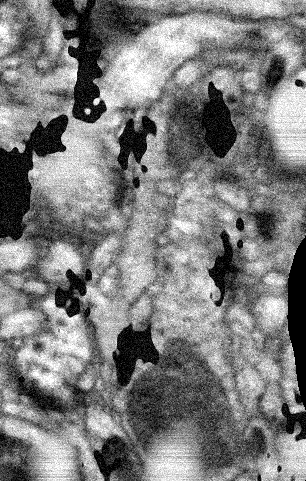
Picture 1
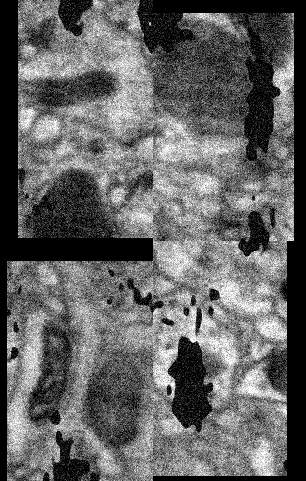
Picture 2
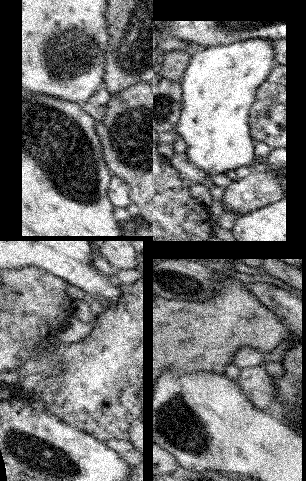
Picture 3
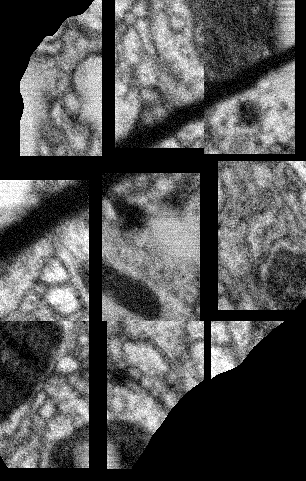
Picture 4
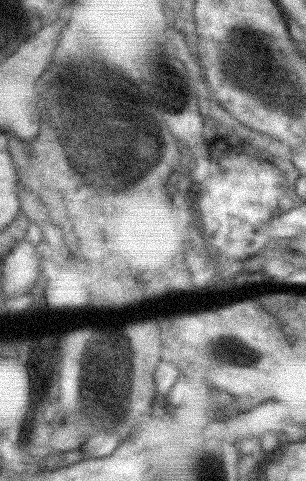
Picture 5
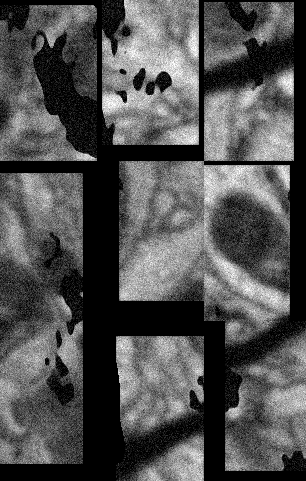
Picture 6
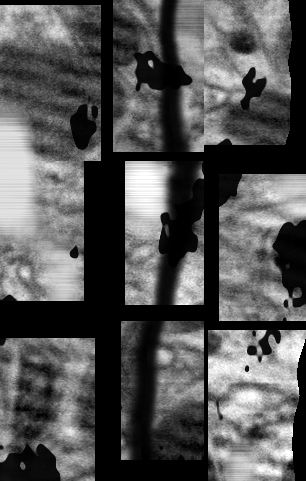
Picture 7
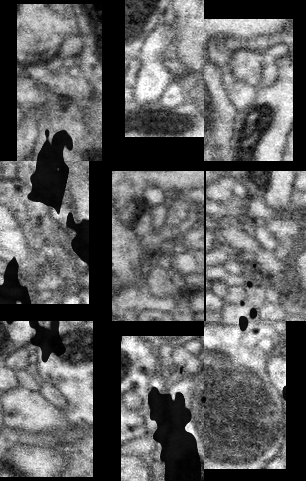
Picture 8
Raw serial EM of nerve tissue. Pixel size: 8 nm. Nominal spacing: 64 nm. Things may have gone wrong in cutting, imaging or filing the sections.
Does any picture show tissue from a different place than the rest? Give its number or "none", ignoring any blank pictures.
3

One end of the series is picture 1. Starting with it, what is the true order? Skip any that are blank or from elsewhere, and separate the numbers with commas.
1, 6, 5, 7, 4, 2, 8

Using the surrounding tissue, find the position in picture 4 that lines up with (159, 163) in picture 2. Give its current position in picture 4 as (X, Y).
(145, 31)

